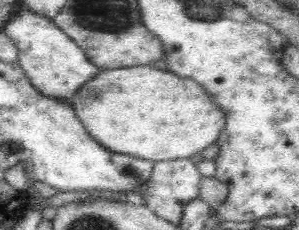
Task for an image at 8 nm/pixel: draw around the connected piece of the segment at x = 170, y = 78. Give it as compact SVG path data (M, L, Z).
M149 64L99 70L75 89L70 103L84 129L98 144L111 152L152 162L189 158L201 152L217 143L224 125L221 112L197 82L171 71L155 69Z

